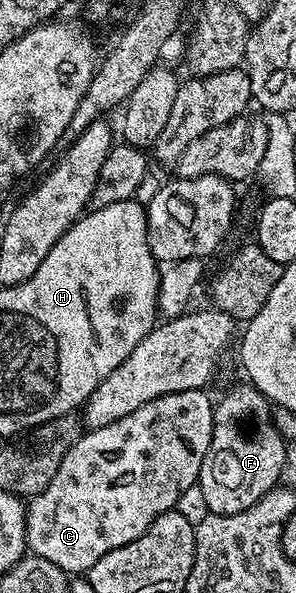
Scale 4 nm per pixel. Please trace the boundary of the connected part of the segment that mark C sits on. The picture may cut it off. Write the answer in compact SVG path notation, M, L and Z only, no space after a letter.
M195 388L166 394L146 402L146 406L138 406L134 414L126 414L118 422L110 422L110 426L81 434L74 446L66 450L44 489L27 501L24 514L27 551L46 558L46 562L54 562L66 574L87 574L102 554L134 542L163 512L173 511L178 498L199 481L206 450L210 450L214 400L206 393Z

